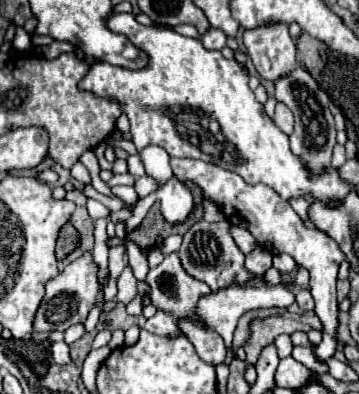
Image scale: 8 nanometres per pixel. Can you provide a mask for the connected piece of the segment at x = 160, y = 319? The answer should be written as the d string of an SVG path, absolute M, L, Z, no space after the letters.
M158 311L154 317L150 317L146 321L144 329L154 333L154 335L162 335L162 337L178 337L178 335L182 335L180 327L176 325L176 319L172 315L166 315L164 311Z

